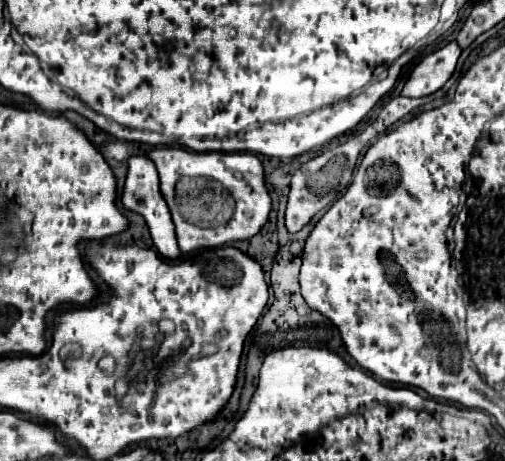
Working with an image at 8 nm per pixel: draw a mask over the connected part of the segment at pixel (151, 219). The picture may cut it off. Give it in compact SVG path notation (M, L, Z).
M147 155L131 157L129 159L129 175L127 175L127 181L123 187L121 201L123 201L125 209L131 209L131 211L135 211L144 217L157 252L163 255L165 259L179 259L183 253L177 245L173 219L163 195L161 195L159 184L155 163Z

